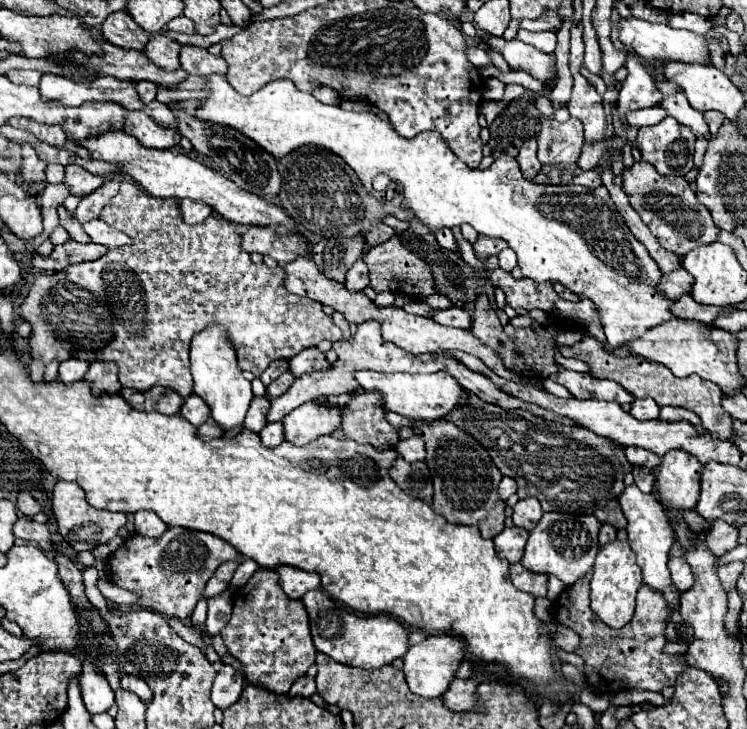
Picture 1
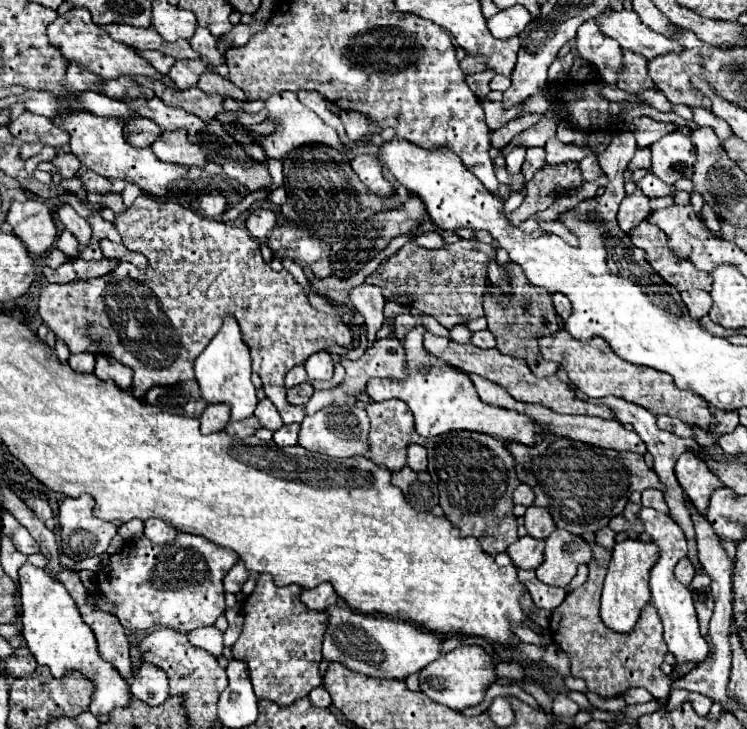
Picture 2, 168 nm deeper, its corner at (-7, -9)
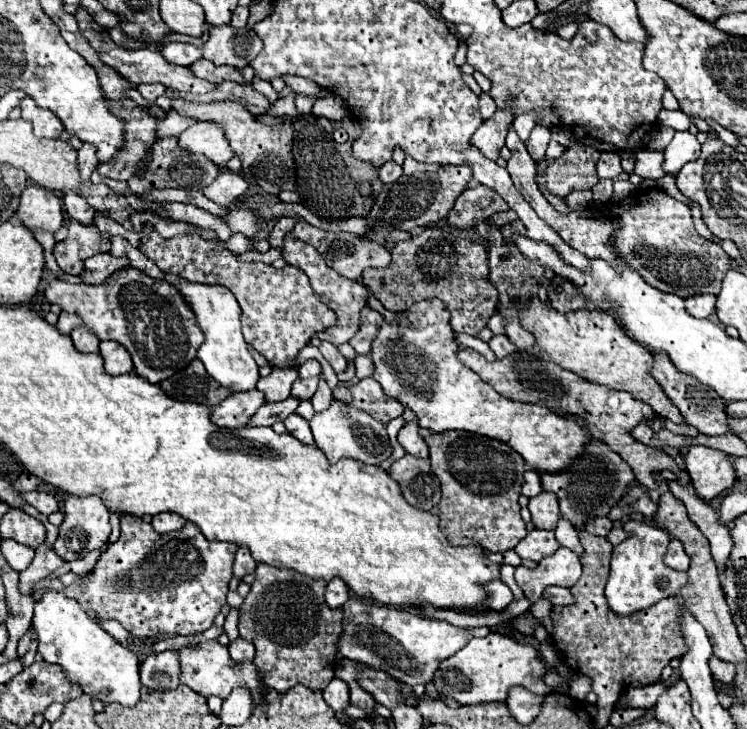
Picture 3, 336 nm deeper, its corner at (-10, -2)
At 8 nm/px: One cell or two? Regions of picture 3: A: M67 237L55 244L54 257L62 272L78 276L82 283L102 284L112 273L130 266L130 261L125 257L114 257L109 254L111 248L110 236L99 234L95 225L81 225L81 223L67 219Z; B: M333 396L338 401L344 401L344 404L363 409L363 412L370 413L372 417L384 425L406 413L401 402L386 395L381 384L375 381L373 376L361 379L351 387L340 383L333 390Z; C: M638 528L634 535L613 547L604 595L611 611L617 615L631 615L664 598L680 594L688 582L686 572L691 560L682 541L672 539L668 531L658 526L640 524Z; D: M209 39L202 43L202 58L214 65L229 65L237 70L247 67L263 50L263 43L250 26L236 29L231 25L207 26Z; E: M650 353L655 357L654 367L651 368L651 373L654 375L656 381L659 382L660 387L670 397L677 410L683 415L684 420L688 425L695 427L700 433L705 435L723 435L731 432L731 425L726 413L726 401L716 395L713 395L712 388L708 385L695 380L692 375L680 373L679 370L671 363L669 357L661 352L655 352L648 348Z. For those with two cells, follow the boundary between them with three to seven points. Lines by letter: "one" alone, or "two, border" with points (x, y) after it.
A: two, border (108, 252), (99, 252), (90, 256), (83, 263), (82, 270), (78, 276)
B: one
C: two, border (672, 539), (667, 545), (663, 561), (668, 566), (685, 572)
D: one
E: one

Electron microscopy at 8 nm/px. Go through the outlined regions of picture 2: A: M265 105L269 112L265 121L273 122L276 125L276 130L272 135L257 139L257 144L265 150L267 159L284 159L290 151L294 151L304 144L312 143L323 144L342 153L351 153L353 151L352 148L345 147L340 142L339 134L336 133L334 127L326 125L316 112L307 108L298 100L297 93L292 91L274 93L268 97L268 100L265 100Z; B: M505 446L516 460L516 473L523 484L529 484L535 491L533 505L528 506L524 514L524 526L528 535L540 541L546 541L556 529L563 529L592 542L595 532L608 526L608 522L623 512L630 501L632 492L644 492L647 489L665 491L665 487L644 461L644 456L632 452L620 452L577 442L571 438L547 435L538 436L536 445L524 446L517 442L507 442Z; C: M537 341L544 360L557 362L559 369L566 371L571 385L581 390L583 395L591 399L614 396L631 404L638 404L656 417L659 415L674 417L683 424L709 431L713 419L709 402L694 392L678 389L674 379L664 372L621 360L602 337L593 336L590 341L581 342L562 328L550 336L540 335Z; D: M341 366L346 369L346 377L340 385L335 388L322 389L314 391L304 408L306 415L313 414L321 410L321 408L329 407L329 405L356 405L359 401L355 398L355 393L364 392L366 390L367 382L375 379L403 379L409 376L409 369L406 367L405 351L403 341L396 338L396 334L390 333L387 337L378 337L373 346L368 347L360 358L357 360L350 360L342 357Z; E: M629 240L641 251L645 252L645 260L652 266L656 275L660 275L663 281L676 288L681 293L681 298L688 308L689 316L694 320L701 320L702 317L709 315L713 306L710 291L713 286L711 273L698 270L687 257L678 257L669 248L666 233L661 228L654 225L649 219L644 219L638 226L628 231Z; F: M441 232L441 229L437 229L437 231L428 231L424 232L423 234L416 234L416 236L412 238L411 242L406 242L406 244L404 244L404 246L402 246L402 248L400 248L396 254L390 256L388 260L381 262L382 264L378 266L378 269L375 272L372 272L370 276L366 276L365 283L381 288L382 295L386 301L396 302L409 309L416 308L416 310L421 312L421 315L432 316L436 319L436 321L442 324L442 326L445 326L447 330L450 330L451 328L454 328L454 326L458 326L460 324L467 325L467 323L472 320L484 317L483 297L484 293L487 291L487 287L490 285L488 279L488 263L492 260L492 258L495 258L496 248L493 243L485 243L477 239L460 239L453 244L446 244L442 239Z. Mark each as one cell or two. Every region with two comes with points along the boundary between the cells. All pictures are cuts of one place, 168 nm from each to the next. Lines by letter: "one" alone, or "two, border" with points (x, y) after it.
A: one
B: two, border (533, 505), (544, 507), (551, 515), (557, 528)
C: one
D: one
E: two, border (681, 293), (685, 289), (690, 288), (705, 290), (709, 293)
F: two, border (411, 241), (428, 248), (439, 247), (444, 242)

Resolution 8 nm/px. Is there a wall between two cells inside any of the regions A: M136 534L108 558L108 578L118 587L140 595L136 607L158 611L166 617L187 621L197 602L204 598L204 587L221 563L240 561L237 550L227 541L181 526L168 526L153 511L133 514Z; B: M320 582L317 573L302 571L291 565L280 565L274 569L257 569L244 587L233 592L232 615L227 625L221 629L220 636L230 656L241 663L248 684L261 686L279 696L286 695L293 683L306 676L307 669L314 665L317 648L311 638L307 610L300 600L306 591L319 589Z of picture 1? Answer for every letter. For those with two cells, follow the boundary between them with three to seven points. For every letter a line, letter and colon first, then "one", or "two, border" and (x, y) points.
A: two, border (168, 526), (158, 537), (136, 534)
B: two, border (272, 569), (277, 576), (280, 588), (290, 598), (299, 600)

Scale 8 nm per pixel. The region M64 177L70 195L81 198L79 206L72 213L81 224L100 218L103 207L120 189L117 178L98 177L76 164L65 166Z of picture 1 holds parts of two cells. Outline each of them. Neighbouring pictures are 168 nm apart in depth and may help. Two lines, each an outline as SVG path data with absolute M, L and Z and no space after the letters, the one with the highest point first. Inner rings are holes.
M72 164L65 166L65 185L69 188L70 195L83 198L93 193L106 183L106 177L98 177L89 173L84 167Z
M106 178L106 183L101 185L101 188L81 198L79 206L75 208L72 216L77 218L81 224L95 218L100 218L101 210L116 195L119 189L120 182L117 178Z

